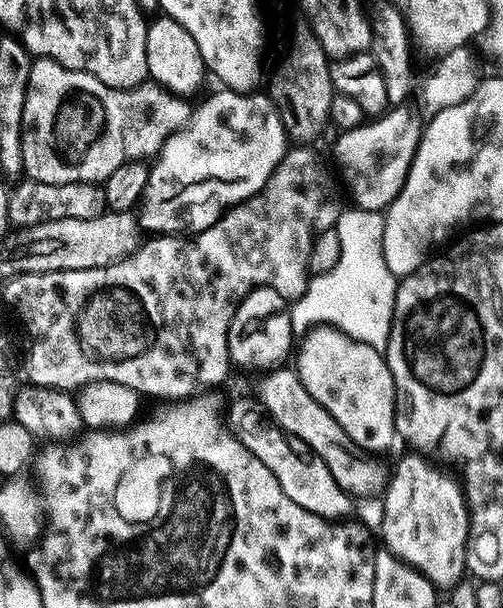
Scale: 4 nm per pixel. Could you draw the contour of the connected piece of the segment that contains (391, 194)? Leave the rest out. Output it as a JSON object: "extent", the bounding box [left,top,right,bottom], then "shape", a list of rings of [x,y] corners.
{"extent":[331,104,422,210],"shape":[[[405,104],[394,105],[376,120],[366,121],[353,130],[341,132],[331,147],[331,153],[337,157],[336,169],[340,181],[347,194],[349,189],[353,197],[352,205],[358,210],[388,210],[407,180],[422,131],[419,122],[417,126],[418,115],[413,115],[407,107]]]}

